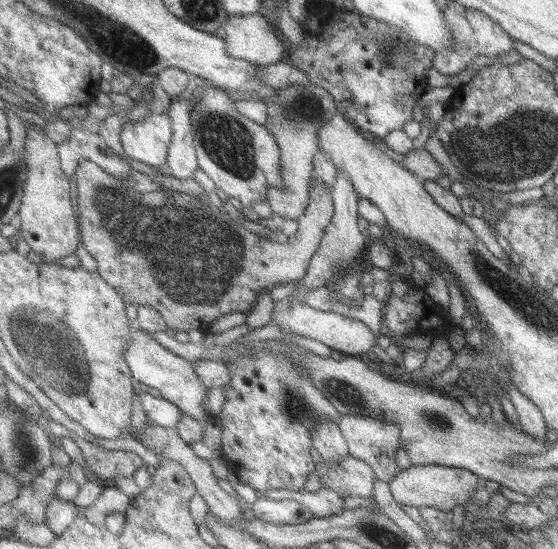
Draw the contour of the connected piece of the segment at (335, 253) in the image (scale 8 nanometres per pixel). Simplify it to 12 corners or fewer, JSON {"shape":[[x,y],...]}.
{"shape":[[345,174],[329,192],[334,216],[325,227],[290,303],[324,286],[364,248],[357,200]]}

